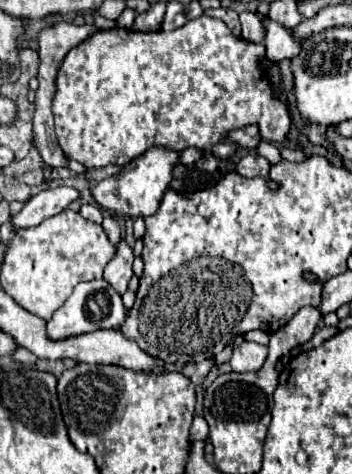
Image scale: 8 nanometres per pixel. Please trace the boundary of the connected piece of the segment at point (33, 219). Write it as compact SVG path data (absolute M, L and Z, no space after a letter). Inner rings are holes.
M60 185L60 187L54 187L54 189L52 187L42 189L30 201L26 201L24 209L12 219L14 221L14 229L40 225L44 219L64 211L78 197L80 197L78 189L68 187L68 185Z

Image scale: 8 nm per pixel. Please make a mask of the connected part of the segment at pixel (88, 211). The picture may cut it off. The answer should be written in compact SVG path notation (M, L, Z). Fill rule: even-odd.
M82 205L80 207L80 215L84 217L84 219L88 219L88 221L94 221L94 223L100 223L102 221L102 211L100 211L100 207L98 205Z

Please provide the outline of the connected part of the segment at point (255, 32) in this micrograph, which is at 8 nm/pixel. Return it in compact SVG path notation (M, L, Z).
M244 11L240 13L240 23L242 23L242 37L252 43L264 43L264 29L260 23L260 17L256 13Z

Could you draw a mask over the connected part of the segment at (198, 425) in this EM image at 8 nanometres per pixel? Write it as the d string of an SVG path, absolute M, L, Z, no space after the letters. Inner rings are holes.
M194 415L190 437L192 437L192 441L196 441L196 439L204 441L208 437L208 423L206 423L206 419L202 415Z

